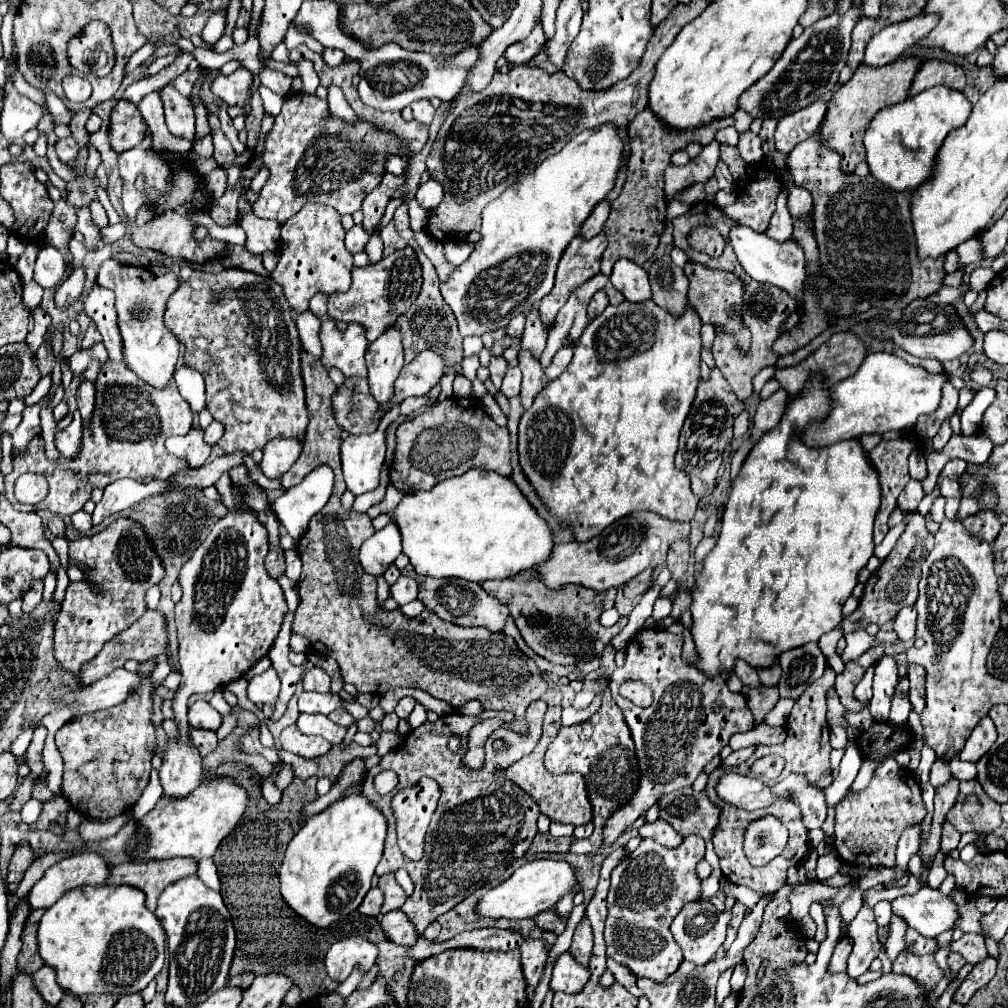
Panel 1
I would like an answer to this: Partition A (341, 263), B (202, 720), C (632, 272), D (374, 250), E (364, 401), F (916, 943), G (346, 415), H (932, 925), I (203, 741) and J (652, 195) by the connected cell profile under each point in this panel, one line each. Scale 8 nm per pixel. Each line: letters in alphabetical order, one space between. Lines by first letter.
A
B
C
D
E G
F
H
I
J

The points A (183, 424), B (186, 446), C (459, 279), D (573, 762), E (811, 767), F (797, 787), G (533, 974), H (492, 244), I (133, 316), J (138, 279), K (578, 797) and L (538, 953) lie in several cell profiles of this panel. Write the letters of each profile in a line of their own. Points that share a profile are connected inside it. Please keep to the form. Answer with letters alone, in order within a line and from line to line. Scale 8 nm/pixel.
A
B
C H
D
E
F
G L
I J
K

